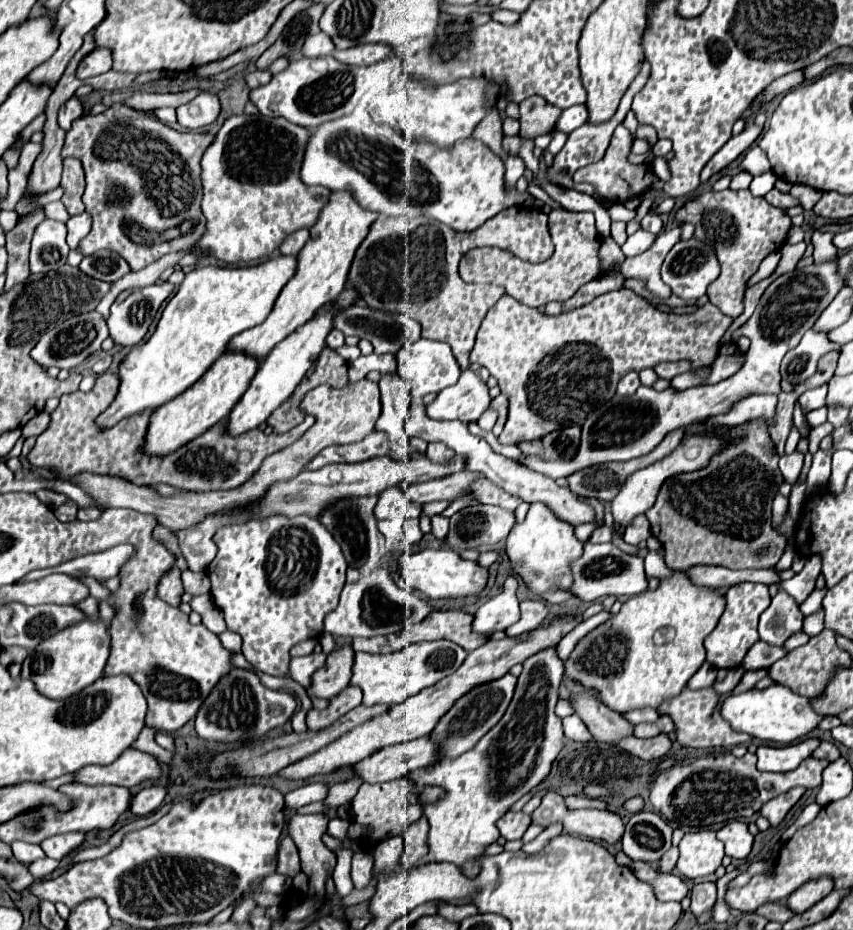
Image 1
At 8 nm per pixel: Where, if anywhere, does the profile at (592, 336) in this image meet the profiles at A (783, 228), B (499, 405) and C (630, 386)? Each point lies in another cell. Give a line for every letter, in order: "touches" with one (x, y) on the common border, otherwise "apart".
A: touches (720, 310)
B: touches (507, 413)
C: touches (622, 378)

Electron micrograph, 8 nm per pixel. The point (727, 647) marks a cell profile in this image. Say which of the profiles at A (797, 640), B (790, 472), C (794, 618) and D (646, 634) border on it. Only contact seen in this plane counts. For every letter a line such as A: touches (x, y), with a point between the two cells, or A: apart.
A: apart
B: apart
C: touches (759, 617)
D: touches (714, 628)

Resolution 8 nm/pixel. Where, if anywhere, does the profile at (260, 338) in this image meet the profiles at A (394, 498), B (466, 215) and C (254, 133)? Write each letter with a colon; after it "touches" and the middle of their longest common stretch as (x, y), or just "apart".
A: apart
B: touches (356, 200)
C: touches (320, 211)

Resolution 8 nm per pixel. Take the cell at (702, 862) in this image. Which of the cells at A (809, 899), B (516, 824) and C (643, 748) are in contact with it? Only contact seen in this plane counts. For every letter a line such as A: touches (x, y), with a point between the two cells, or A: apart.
A: apart
B: apart
C: apart

